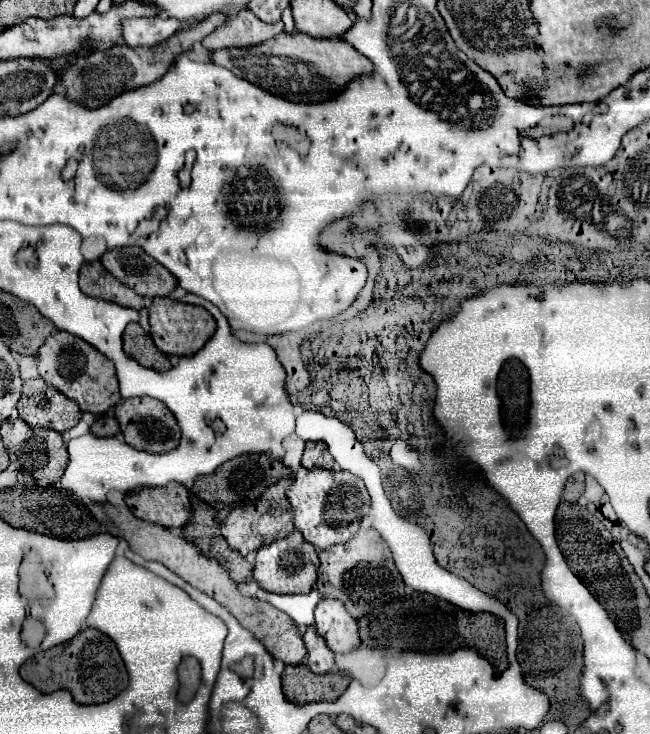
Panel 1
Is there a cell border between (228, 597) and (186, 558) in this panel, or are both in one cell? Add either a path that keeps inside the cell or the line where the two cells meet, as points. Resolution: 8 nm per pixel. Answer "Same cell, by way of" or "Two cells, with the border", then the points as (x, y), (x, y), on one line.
Same cell, by way of (208, 577)

